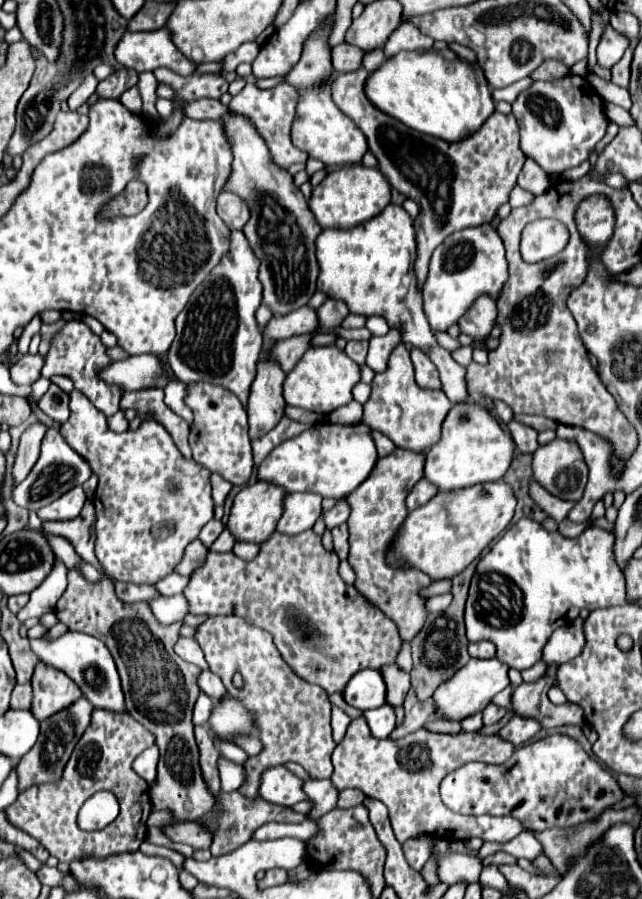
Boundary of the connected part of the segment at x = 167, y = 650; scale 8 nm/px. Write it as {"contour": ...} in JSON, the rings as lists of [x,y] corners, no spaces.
{"contour":[[[71,571],[67,575],[67,581],[69,581],[69,585],[55,605],[55,615],[71,631],[81,631],[81,633],[93,635],[107,645],[107,649],[111,651],[115,665],[119,669],[121,687],[125,693],[125,713],[129,713],[135,721],[143,723],[143,727],[149,729],[157,739],[157,747],[159,747],[161,757],[159,757],[155,785],[149,791],[153,809],[171,811],[175,815],[175,819],[179,819],[179,821],[193,821],[193,819],[201,817],[203,813],[207,813],[207,809],[211,809],[215,799],[213,799],[213,795],[211,795],[211,791],[201,775],[199,749],[197,749],[197,743],[193,737],[193,723],[191,723],[193,705],[199,697],[197,675],[201,673],[201,669],[191,665],[191,663],[185,663],[173,651],[173,645],[179,639],[181,623],[173,623],[173,625],[165,627],[155,619],[155,615],[151,613],[147,603],[129,603],[127,605],[127,603],[119,601],[119,597],[113,591],[111,579],[105,579],[101,583],[87,583],[77,571]]]}

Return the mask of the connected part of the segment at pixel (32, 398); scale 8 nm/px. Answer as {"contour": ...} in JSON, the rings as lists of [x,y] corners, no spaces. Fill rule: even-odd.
{"contour":[[[41,377],[41,379],[31,387],[31,393],[27,395],[27,401],[29,401],[29,403],[37,403],[37,399],[49,389],[49,385],[51,385],[51,381],[45,379],[45,377]]]}

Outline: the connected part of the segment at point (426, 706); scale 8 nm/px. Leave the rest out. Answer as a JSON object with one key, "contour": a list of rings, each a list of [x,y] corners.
{"contour":[[[415,689],[409,691],[403,707],[405,707],[405,723],[397,727],[389,737],[403,737],[407,733],[413,733],[421,729],[431,717],[435,717],[435,701],[433,699],[427,699],[425,703],[419,701],[415,695]]]}

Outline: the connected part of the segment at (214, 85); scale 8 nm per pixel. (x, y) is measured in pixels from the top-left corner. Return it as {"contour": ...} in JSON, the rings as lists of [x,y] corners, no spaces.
{"contour":[[[159,67],[153,71],[159,83],[171,85],[179,93],[179,101],[197,101],[203,97],[215,97],[219,99],[223,93],[227,93],[229,83],[219,73],[203,73],[203,75],[191,75],[181,77],[173,73],[167,67]]]}

